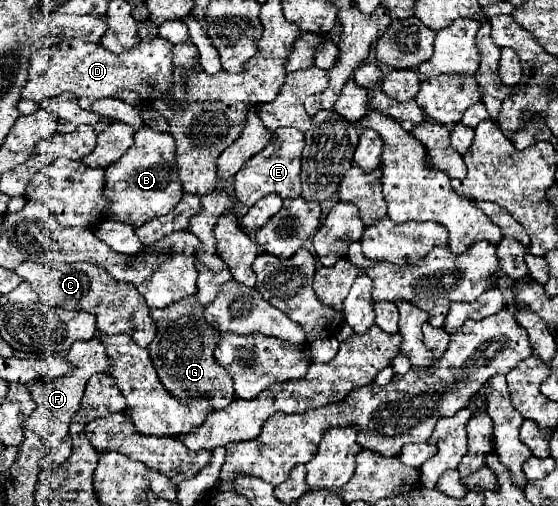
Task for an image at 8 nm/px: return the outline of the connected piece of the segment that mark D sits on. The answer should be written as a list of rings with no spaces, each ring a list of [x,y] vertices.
[[[156,37],[150,43],[138,43],[120,55],[104,49],[102,45],[84,43],[82,39],[72,39],[56,47],[40,49],[30,57],[28,81],[22,89],[22,97],[42,103],[44,99],[68,91],[78,97],[82,109],[90,109],[92,103],[102,97],[114,97],[120,91],[134,91],[142,103],[168,97],[170,109],[180,113],[180,103],[172,99],[172,47],[172,43]]]

